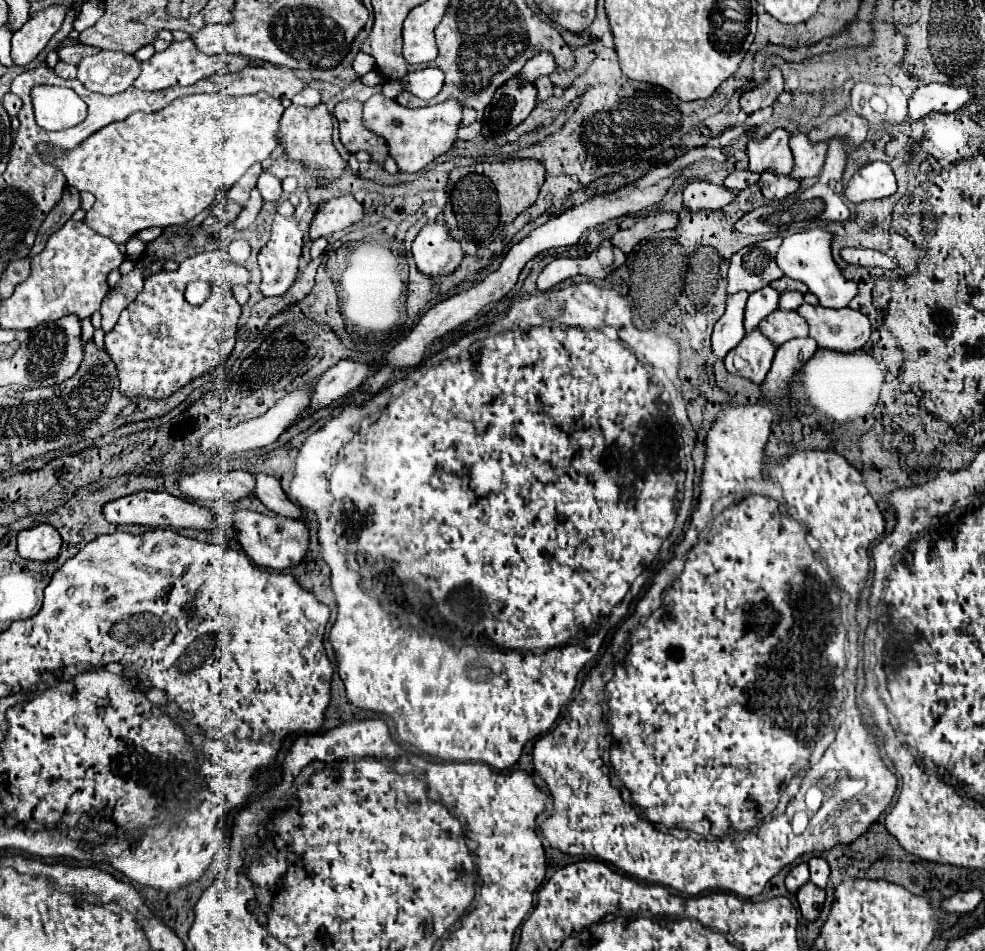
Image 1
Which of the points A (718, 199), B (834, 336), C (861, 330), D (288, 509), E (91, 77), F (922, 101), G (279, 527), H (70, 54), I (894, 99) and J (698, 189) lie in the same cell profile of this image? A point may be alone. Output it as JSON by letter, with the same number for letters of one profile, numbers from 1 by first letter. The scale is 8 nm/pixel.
{"A":1,"B":2,"C":2,"D":3,"E":4,"F":5,"G":6,"H":7,"I":8,"J":1}

